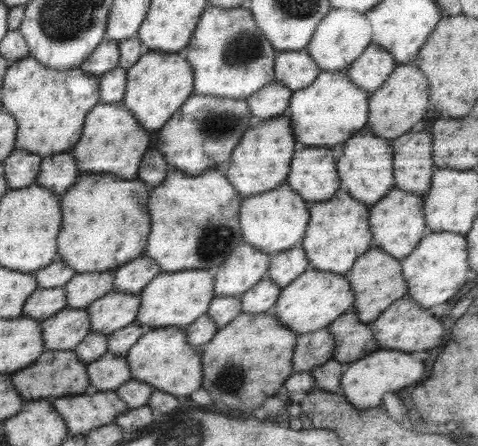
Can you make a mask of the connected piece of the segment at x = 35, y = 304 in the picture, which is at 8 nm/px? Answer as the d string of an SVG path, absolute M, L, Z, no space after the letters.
M37 288L24 303L21 316L43 321L68 308L64 288Z

